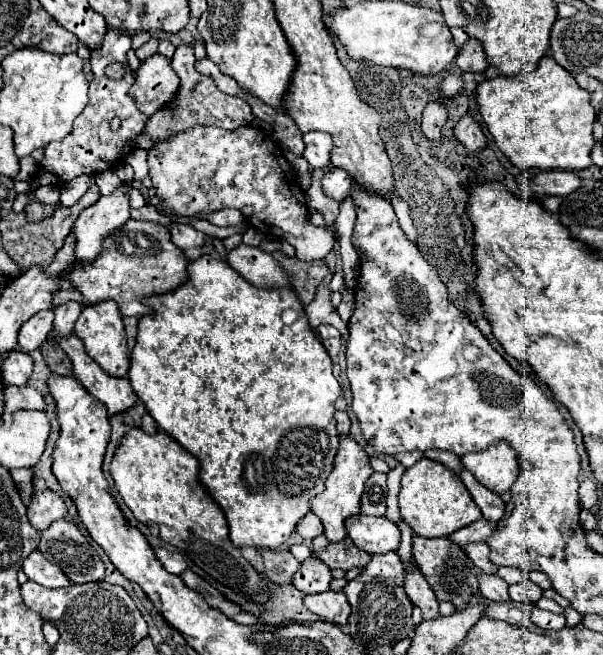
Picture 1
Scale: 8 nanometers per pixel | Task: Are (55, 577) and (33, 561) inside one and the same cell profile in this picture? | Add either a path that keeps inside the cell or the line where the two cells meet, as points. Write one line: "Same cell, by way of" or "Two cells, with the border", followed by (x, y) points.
Same cell, by way of (54, 574)

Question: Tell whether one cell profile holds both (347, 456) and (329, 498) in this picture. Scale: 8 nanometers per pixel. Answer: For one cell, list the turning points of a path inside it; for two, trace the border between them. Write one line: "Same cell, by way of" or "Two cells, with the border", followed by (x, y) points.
Same cell, by way of (345, 479)

